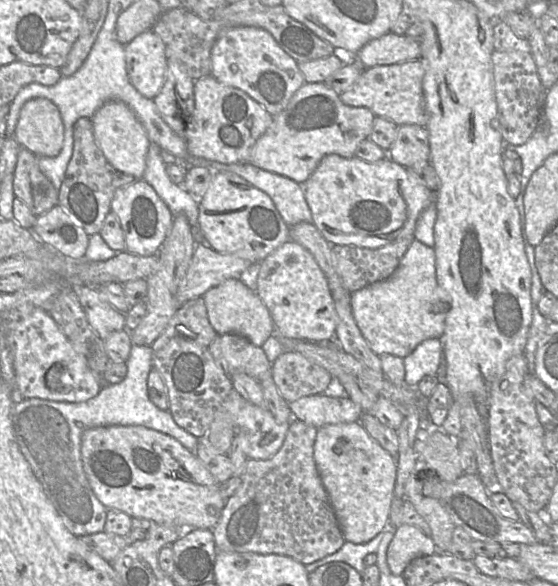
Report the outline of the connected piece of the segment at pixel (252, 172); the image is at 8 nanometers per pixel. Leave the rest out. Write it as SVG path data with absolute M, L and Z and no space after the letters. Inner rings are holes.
M191 157L181 162L184 166L202 166L217 173L229 171L238 174L266 193L284 222L290 227L300 222L312 222L311 211L303 195L302 185L288 177L263 170L250 163L222 164L204 158Z

